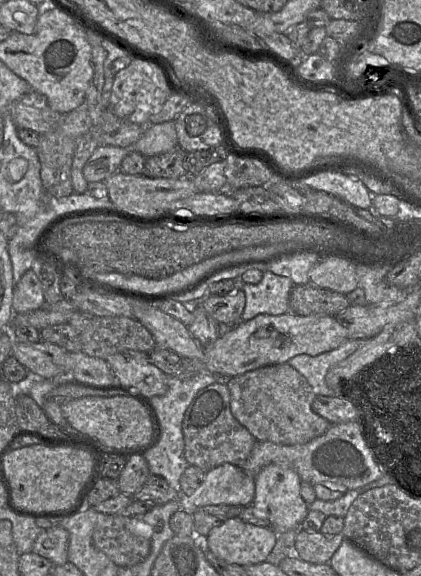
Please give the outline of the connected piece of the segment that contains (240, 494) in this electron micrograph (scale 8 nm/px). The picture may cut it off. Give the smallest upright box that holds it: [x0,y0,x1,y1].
[184,463,255,514]

